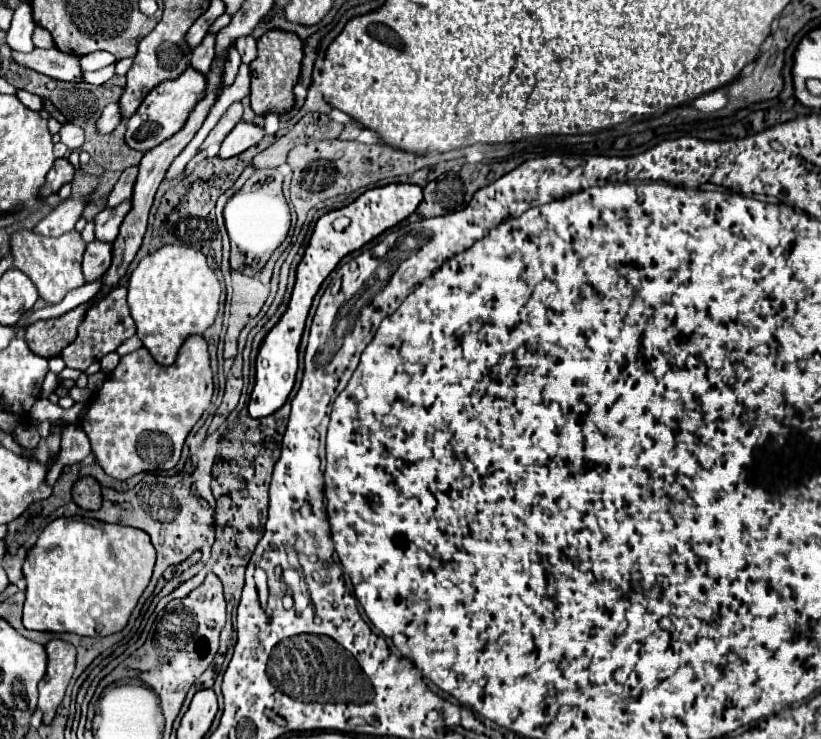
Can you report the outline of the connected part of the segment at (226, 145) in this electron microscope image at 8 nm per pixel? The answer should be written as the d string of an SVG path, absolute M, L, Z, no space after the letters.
M239 122L239 124L229 132L229 136L223 140L219 156L221 156L221 158L237 156L237 154L245 152L247 148L255 146L263 136L265 136L265 128L261 128L261 126L257 126L257 124L251 124L251 122Z

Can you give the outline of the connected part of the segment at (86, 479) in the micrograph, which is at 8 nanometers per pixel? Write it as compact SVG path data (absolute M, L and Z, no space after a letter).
M83 476L73 486L73 500L83 510L101 508L101 486L93 476Z

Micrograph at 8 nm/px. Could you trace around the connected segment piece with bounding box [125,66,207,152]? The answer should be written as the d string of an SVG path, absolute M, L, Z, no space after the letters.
M187 66L187 70L175 78L167 80L163 84L157 84L141 102L137 112L127 120L127 132L125 132L125 142L141 152L147 152L155 146L159 146L163 140L169 140L183 128L187 122L187 116L191 108L195 108L197 100L203 100L203 90L207 90L207 76L203 72L197 72L193 66Z

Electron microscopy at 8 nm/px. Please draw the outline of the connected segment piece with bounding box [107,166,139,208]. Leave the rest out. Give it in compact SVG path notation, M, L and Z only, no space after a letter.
M131 166L131 168L127 168L127 170L121 172L121 178L117 180L111 196L107 198L107 206L109 208L121 204L123 200L131 200L133 198L133 186L135 186L137 174L139 174L139 168L137 166Z

